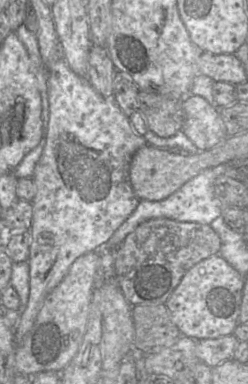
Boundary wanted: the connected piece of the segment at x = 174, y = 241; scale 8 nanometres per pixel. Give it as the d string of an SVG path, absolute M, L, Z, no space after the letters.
M166 218L150 219L129 233L115 249L115 282L131 306L165 304L185 273L198 262L219 253L221 240L210 224L180 222Z

